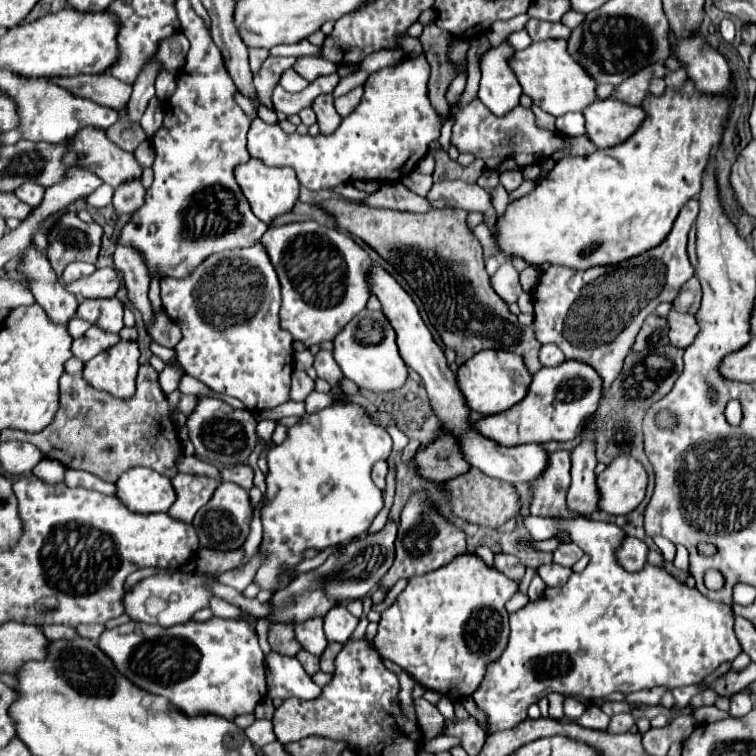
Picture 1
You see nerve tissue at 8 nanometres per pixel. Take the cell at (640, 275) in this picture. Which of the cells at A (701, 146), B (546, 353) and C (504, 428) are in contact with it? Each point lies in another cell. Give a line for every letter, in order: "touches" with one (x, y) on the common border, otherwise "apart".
A: touches (630, 257)
B: touches (559, 348)
C: touches (593, 369)

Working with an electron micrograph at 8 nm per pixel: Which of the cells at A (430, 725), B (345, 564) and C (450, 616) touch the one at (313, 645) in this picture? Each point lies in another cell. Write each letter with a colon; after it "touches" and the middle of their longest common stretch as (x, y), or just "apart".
A: apart
B: touches (308, 618)
C: apart

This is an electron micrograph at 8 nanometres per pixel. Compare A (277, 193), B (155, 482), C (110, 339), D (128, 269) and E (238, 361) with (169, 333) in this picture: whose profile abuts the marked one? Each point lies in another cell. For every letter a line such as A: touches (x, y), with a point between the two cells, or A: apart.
A: apart
B: apart
C: apart
D: touches (150, 319)
E: touches (177, 325)

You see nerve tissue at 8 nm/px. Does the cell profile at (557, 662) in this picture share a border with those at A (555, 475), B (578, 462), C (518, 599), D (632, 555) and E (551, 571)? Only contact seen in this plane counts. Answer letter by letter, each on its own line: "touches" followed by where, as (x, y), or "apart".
A: touches (556, 517)
B: touches (583, 516)
C: touches (520, 607)
D: touches (619, 564)
E: touches (562, 585)

